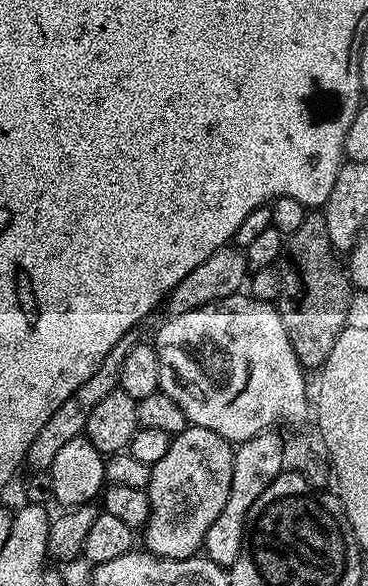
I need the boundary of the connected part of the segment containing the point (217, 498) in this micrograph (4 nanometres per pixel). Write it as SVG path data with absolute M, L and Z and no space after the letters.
M186 426L173 436L171 449L151 467L148 492L151 501L149 524L143 529L144 550L159 558L192 559L205 546L207 529L227 505L235 447L228 439L206 427Z

